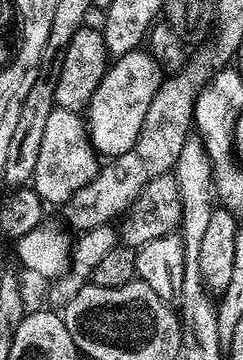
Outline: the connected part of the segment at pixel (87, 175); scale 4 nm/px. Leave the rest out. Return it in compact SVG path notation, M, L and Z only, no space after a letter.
M55 106L44 128L44 142L40 145L40 157L34 170L32 186L36 194L46 205L67 203L72 193L84 189L84 185L97 177L99 170L100 159L90 144L83 116L77 111Z

